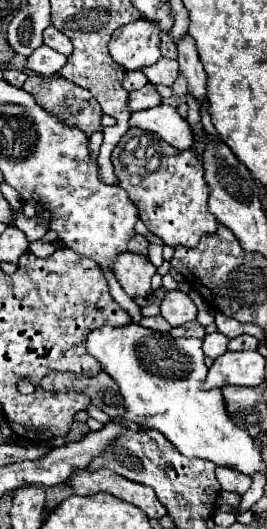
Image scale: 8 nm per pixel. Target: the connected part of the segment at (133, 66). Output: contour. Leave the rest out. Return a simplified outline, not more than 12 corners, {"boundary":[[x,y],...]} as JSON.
{"boundary":[[139,18],[113,32],[109,52],[127,70],[161,56],[157,22]]}

